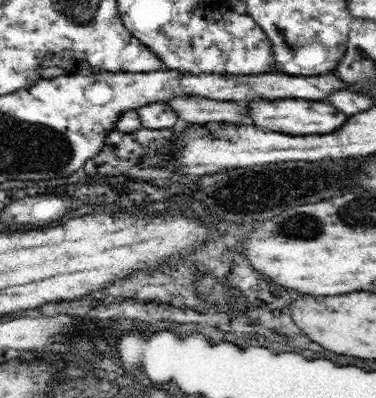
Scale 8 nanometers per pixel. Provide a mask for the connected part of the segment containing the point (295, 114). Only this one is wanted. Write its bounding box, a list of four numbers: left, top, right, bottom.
[248,100,346,134]

